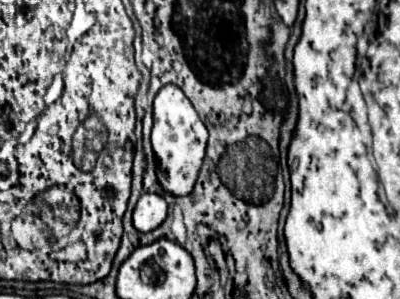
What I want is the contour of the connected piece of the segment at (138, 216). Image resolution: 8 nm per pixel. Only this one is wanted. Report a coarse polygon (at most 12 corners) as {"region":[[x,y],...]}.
{"region":[[143,194],[133,210],[139,232],[155,230],[167,218],[159,194]]}

